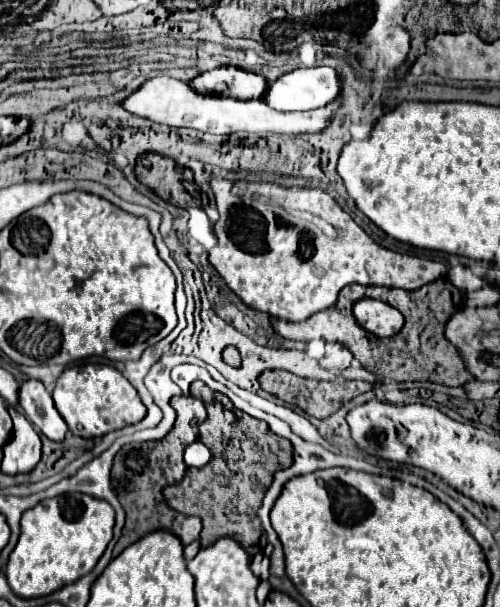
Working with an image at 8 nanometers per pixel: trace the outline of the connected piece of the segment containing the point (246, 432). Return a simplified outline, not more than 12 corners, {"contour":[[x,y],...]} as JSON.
{"contour":[[202,381],[212,459],[164,487],[202,547],[266,537],[258,509],[292,443]]}

